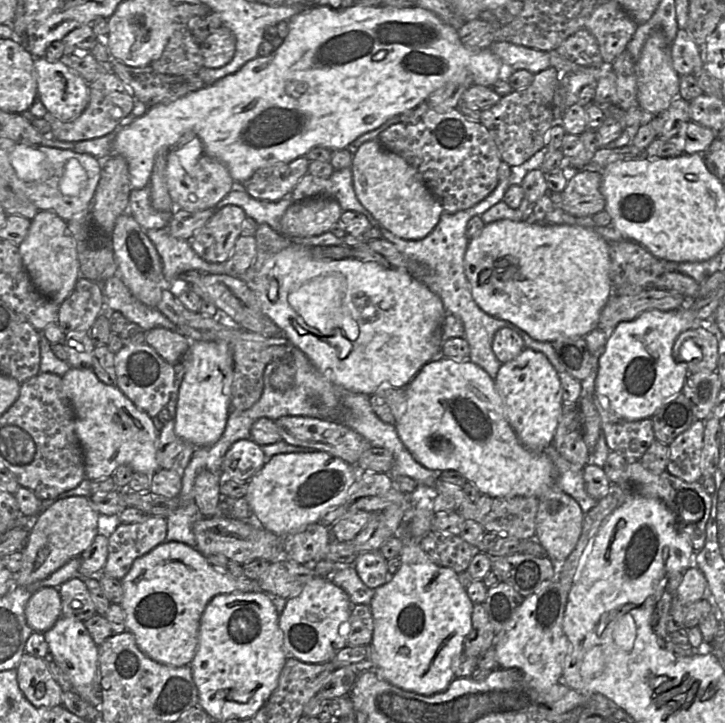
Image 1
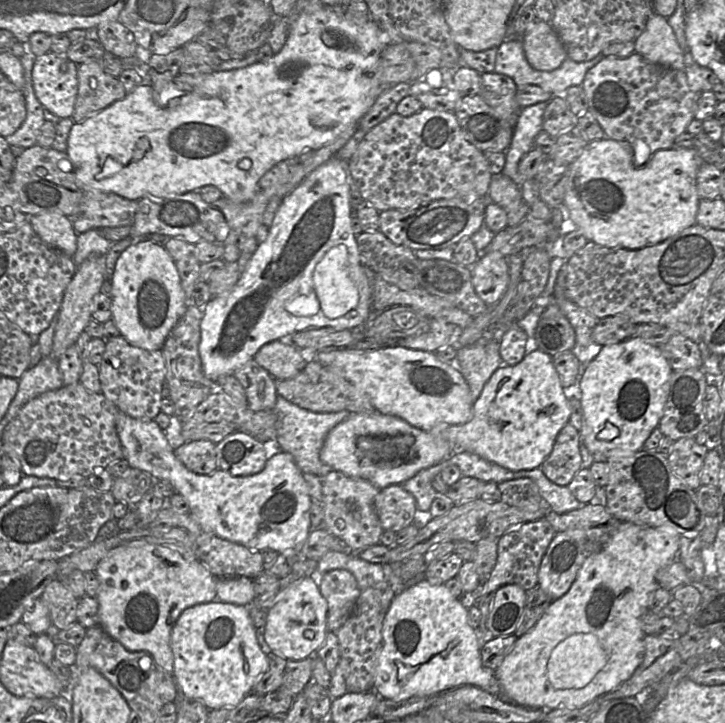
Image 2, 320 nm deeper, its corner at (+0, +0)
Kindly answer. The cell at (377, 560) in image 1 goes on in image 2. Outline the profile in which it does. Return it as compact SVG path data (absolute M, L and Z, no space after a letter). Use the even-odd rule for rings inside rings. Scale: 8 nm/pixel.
M331 470L321 478L324 519L319 528L338 537L352 550L359 551L380 543L384 529L374 508L379 488L372 483Z

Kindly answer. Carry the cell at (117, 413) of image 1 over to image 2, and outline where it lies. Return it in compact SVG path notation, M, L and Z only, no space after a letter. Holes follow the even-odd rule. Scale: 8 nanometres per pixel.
M121 411L116 415L116 430L129 467L148 473L153 480L169 481L189 504L189 513L201 528L251 550L300 552L310 533L309 509L312 503L303 473L291 454L273 451L264 469L250 476L232 476L219 469L210 475L188 470L175 455L171 436L154 420L133 418Z

